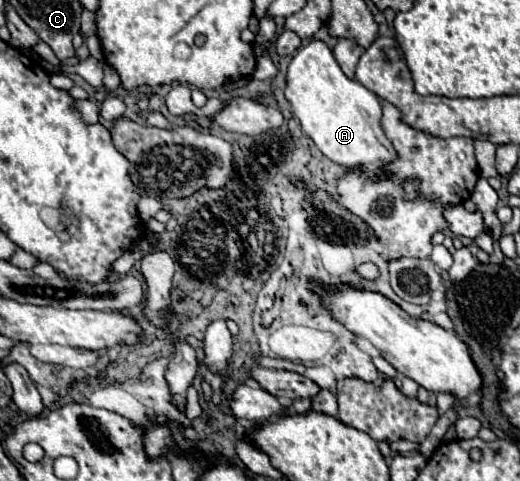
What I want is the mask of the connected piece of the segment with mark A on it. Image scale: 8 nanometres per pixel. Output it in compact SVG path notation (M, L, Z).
M312 40L298 48L288 64L286 100L302 124L302 130L314 140L324 156L344 168L364 166L366 176L376 176L378 168L386 166L396 156L390 140L380 128L380 100L358 80L344 76L332 50L322 40Z

